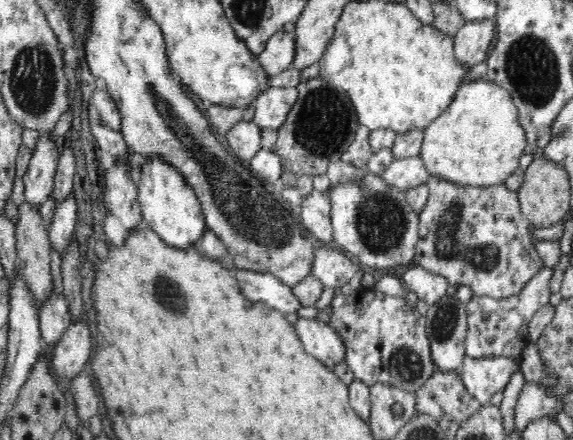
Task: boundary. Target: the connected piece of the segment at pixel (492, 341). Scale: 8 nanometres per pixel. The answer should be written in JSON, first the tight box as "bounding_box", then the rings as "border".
{"bounding_box":[464,266,554,358],"border":[[[543,266],[517,294],[495,299],[494,296],[475,296],[466,303],[467,335],[464,341],[465,355],[475,358],[492,358],[495,356],[512,356],[518,358],[528,343],[528,325],[541,307],[549,304],[551,287],[549,281],[554,270]]]}

